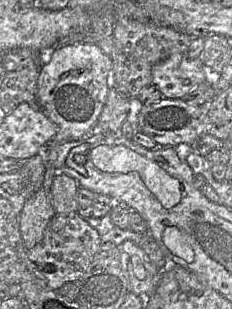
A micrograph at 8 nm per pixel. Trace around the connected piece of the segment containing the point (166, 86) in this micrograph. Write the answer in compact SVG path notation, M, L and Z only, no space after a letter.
M182 53L172 54L152 67L152 85L169 99L182 99L210 77L200 58L189 59Z

